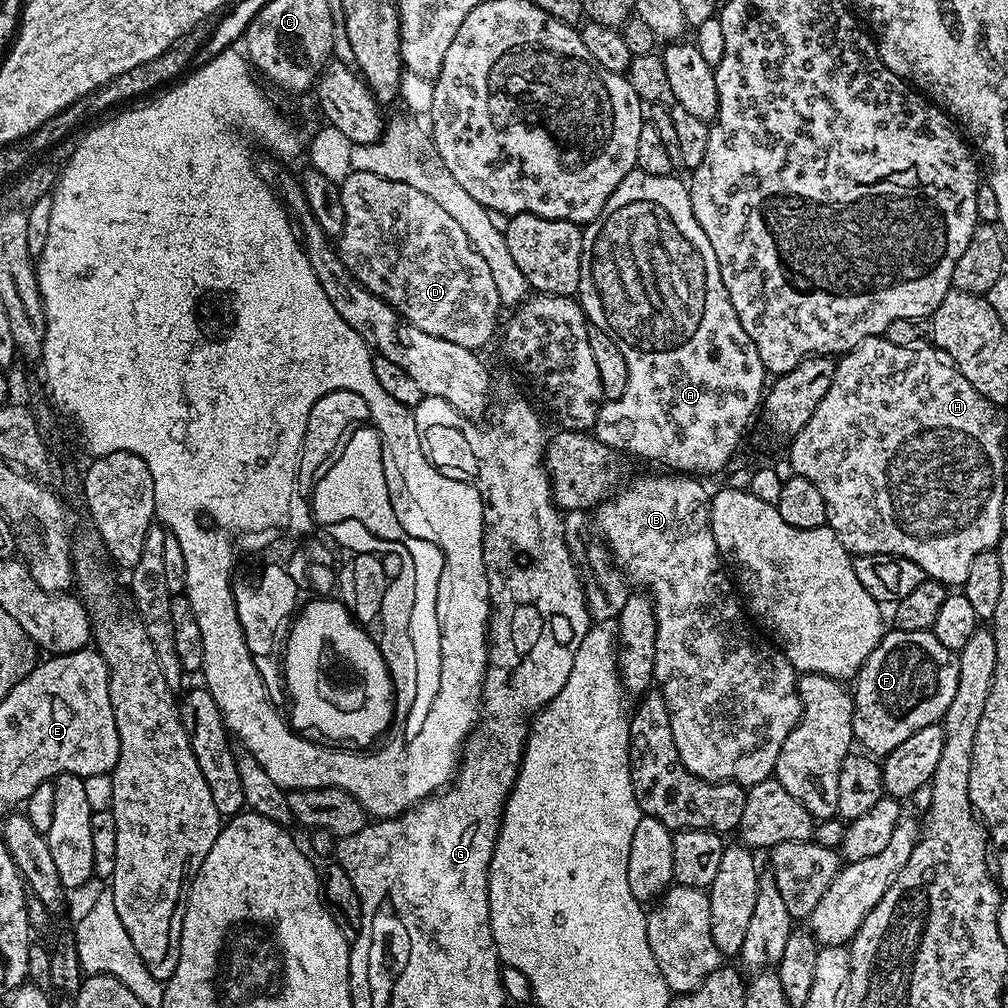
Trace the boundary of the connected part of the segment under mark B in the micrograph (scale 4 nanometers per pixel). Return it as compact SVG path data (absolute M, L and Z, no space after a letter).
M672 474L676 476L640 476L628 489L625 487L623 490L617 491L615 494L608 497L603 504L599 505L594 512L594 524L598 529L599 535L602 537L603 543L606 545L609 552L612 553L612 559L616 562L616 567L628 577L629 581L633 585L639 586L641 589L647 591L648 595L652 598L652 603L656 606L656 649L654 650L654 680L658 685L658 690L664 696L664 701L668 707L668 713L670 714L670 730L674 734L674 746L678 746L678 754L682 758L682 762L686 766L686 770L690 770L690 774L694 774L698 778L703 780L709 780L711 784L742 784L745 786L751 786L756 783L762 782L764 779L771 777L776 770L776 763L778 762L778 750L782 750L782 742L786 742L786 738L790 738L790 730L794 730L794 726L800 720L800 695L796 689L796 681L798 679L798 673L796 667L784 657L784 653L780 651L779 647L775 643L763 640L746 621L740 616L735 616L732 613L732 607L735 606L736 600L738 604L738 592L734 587L733 581L730 579L724 571L726 571L725 565L722 563L722 557L718 546L714 542L714 534L712 533L712 523L710 522L710 510L712 509L710 503L710 492L709 489L704 489L699 484L699 479L693 478L688 474Z

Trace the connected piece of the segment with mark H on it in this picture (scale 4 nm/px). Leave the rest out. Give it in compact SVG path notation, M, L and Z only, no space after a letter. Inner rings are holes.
M871 336L862 341L857 348L851 348L836 360L834 382L826 390L826 398L818 402L818 410L810 414L810 422L791 437L792 449L786 452L786 458L793 463L797 476L812 482L818 488L825 502L827 527L834 530L838 542L849 554L894 554L910 558L922 566L925 577L940 581L945 586L962 586L966 574L970 571L970 562L983 552L991 552L999 545L1000 537L1005 531L1002 526L1002 494L1006 491L1004 484L1004 424L1000 421L997 405L988 401L966 378L951 360L935 346L907 348L894 346L894 342L879 336Z

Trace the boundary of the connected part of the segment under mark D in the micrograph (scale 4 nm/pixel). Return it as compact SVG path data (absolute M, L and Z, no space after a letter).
M352 170L343 183L339 185L340 197L342 198L342 210L346 212L346 224L342 234L338 238L338 255L349 270L352 276L361 284L367 292L373 292L378 298L382 298L393 310L404 317L407 323L418 326L418 330L426 330L426 334L434 334L434 338L446 338L446 342L455 342L457 346L466 346L473 350L480 350L483 344L488 344L492 340L492 335L497 335L496 319L500 316L502 305L498 298L498 290L494 286L494 277L490 275L490 269L486 267L486 261L482 259L482 254L470 246L470 238L466 238L466 230L434 202L434 198L426 198L422 190L414 190L414 186L406 186L406 182L394 182L382 178L378 174L369 172L357 172Z

